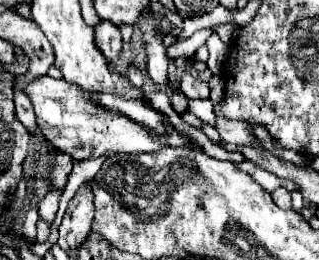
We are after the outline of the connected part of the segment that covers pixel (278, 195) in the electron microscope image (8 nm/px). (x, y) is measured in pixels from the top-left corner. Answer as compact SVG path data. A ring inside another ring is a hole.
M275 189L273 193L273 201L279 205L279 207L283 207L283 209L291 209L291 193L287 191L287 189Z

